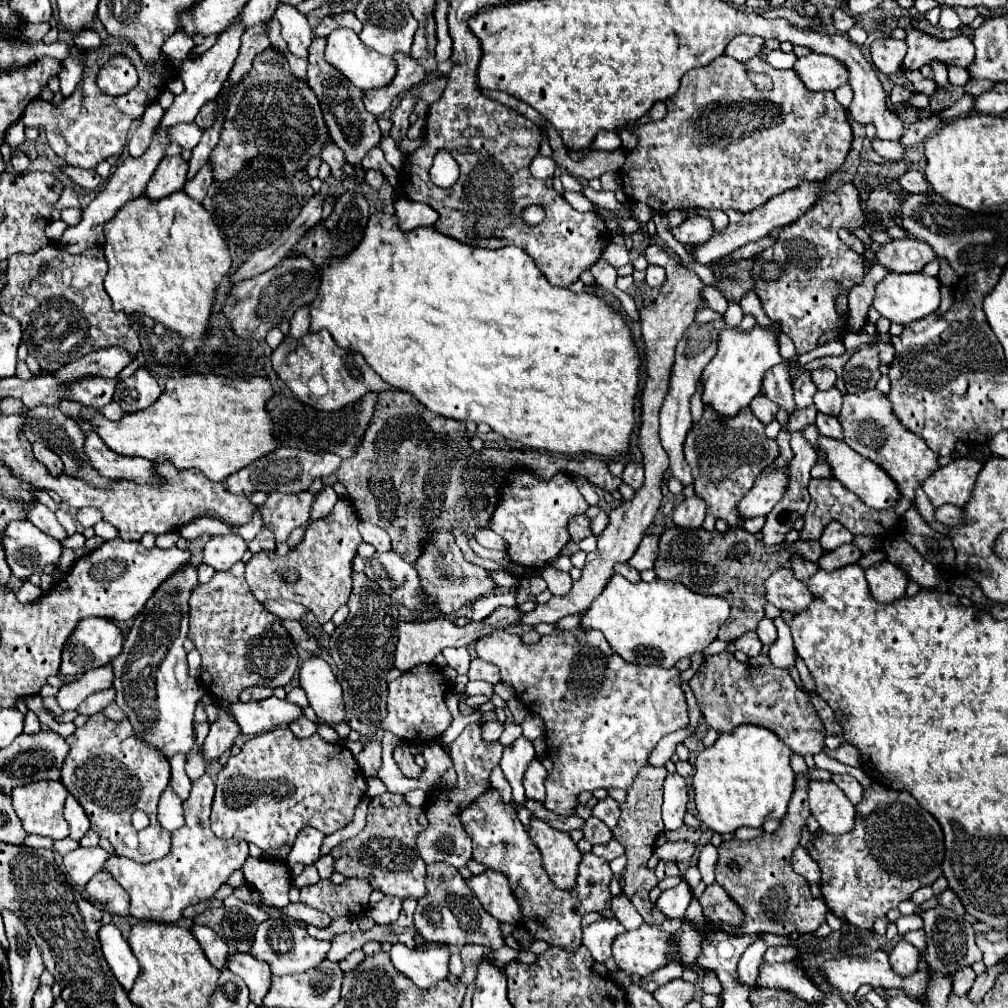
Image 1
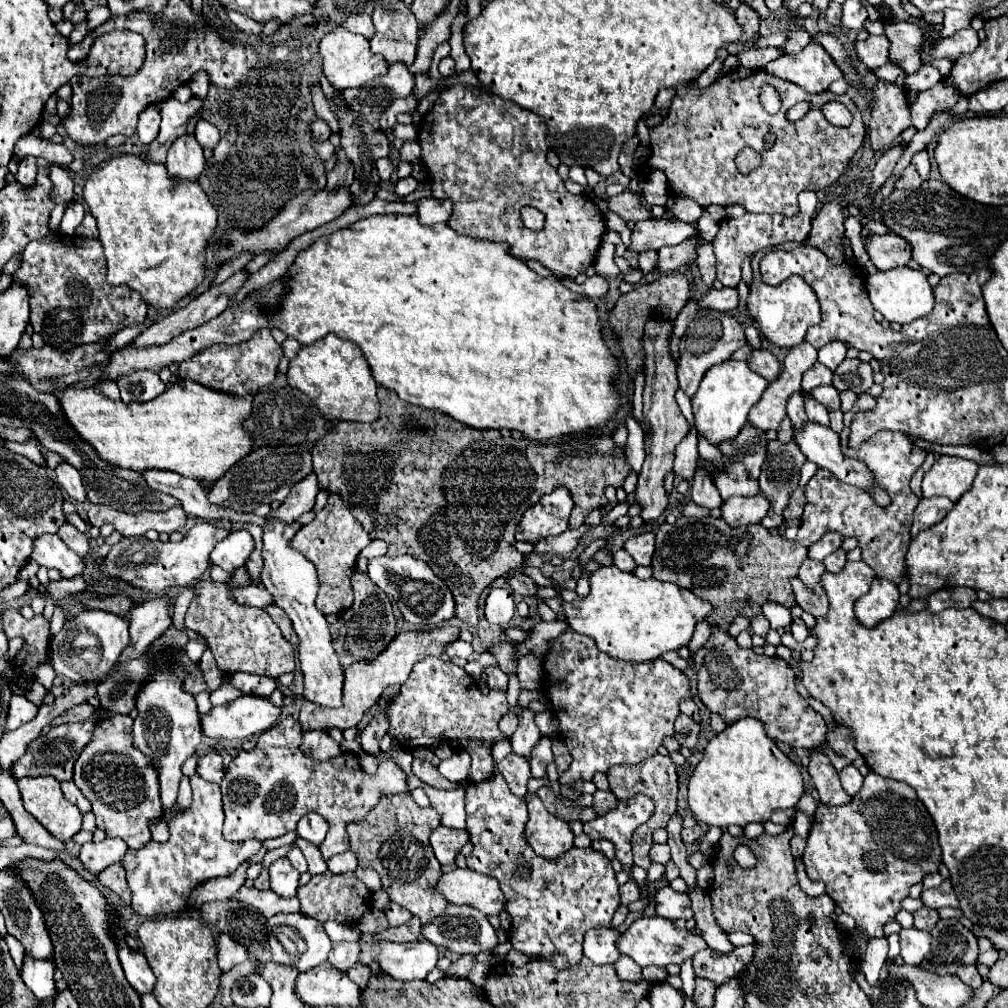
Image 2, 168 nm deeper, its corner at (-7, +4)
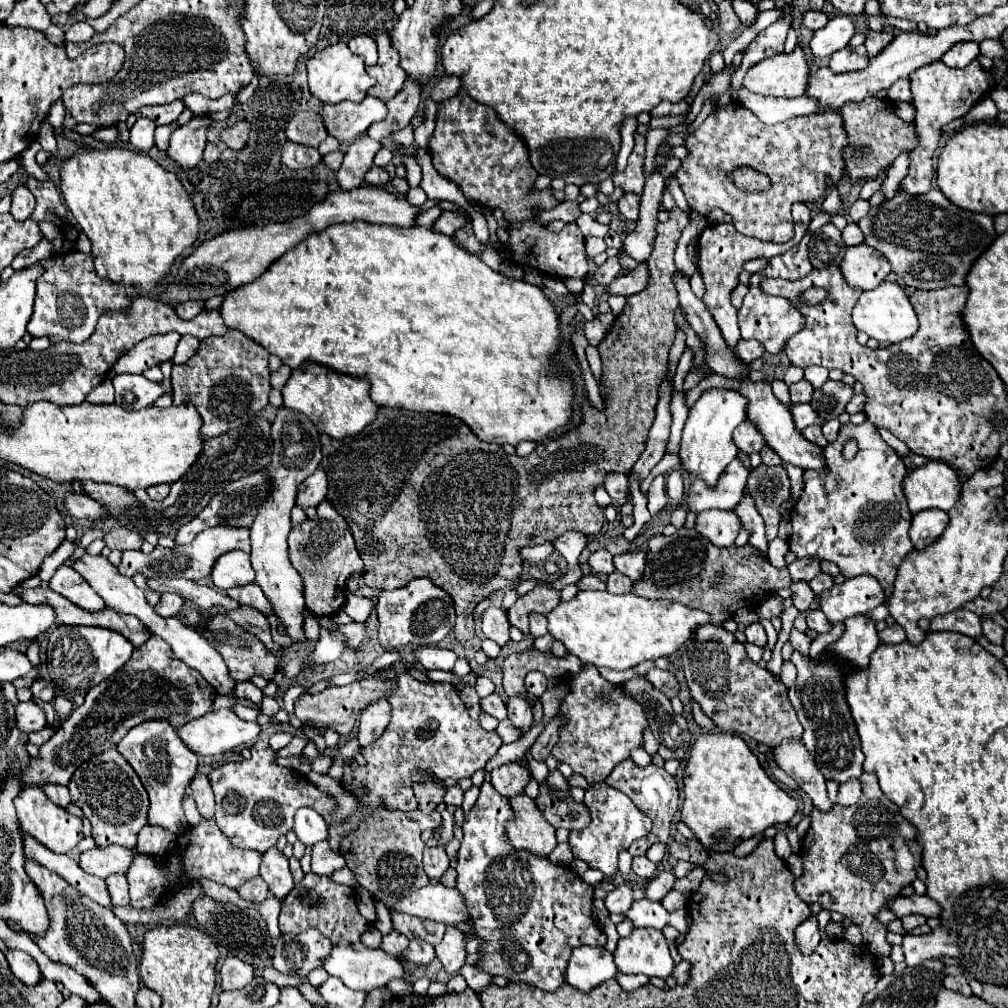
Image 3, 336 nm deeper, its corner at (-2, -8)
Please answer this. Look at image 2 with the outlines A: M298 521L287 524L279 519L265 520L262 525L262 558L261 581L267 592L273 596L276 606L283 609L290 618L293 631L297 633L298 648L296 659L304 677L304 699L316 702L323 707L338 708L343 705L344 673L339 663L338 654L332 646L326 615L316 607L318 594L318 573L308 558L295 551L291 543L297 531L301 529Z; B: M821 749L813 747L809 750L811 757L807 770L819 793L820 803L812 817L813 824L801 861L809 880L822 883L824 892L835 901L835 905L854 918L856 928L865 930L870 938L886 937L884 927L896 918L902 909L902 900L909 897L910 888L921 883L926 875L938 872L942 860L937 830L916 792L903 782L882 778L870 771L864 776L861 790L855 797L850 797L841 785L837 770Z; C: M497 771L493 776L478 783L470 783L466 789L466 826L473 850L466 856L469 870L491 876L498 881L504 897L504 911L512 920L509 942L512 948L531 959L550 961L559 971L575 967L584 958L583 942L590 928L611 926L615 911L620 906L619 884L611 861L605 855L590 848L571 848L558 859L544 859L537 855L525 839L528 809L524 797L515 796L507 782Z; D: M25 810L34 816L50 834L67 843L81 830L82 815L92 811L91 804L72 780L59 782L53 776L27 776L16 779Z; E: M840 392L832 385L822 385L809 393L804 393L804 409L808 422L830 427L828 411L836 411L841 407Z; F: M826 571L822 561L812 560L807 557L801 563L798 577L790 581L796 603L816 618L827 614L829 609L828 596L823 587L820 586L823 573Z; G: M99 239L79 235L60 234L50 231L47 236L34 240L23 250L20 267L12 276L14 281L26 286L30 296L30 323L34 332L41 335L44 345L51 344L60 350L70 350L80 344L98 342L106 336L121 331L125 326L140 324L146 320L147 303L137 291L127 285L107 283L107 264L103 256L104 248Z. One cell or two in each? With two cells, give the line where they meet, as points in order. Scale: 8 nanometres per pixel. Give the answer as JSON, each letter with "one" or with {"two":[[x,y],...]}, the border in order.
{"A":"one","B":{"two":[[851,797],[846,803],[841,805],[820,803]]},"C":"one","D":{"two":[[60,782],[60,791],[82,814]]},"E":{"two":[[808,394],[818,401],[828,410]]},"F":{"two":[[798,576],[808,587],[819,584]]},"G":"one"}

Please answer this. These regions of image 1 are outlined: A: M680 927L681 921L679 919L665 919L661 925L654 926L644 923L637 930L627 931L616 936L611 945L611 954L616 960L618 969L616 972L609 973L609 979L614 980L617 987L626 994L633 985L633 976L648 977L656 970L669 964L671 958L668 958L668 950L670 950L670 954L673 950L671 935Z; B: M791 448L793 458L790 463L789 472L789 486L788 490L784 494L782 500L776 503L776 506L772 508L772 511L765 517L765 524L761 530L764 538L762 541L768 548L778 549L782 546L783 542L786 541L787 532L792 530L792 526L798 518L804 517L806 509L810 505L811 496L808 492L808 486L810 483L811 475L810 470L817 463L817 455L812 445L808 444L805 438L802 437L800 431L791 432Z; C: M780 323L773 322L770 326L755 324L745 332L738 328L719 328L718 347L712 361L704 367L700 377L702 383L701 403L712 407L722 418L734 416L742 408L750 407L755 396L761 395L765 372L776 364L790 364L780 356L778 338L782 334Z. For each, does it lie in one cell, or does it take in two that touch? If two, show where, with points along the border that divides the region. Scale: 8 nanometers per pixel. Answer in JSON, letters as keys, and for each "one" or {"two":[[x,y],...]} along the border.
{"A":"one","B":"one","C":"one"}

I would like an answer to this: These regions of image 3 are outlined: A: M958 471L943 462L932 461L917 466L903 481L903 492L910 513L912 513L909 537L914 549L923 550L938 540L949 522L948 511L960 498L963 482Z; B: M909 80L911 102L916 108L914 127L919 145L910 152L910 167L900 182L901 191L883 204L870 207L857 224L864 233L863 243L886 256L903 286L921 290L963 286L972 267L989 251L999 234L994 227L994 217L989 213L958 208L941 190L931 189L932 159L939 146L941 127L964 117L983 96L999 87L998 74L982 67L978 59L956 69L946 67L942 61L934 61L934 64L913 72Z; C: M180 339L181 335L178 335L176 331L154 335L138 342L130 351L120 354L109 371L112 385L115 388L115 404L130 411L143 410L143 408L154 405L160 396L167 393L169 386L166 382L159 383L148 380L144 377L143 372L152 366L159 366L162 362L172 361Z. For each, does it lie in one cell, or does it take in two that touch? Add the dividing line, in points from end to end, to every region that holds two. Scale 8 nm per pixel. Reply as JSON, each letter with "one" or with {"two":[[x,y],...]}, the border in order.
{"A":{"two":[[947,513],[943,509],[931,507],[918,510],[912,515]]},"B":{"two":[[931,189],[915,195],[901,191]]},"C":{"two":[[142,374],[124,372],[111,377]]}}

